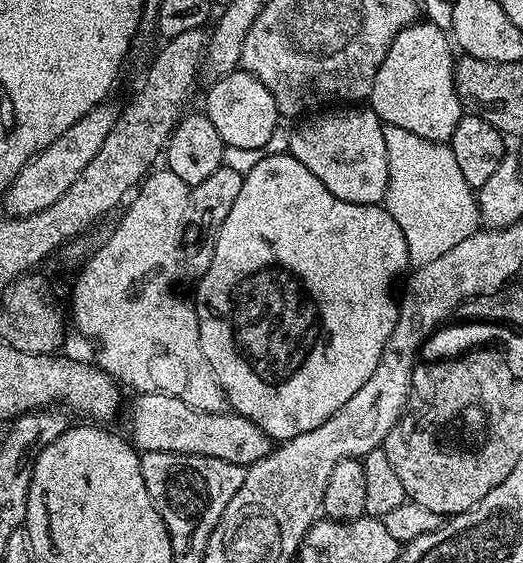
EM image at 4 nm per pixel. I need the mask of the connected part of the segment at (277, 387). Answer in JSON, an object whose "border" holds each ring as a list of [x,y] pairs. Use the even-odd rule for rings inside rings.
{"border":[[[285,152],[283,154],[265,154],[264,158],[258,160],[258,164],[254,164],[254,168],[250,168],[250,172],[244,175],[242,189],[238,191],[238,200],[234,200],[234,208],[230,208],[230,216],[226,216],[226,220],[222,220],[220,229],[215,231],[214,238],[216,238],[216,243],[212,246],[212,259],[209,260],[208,271],[205,272],[204,279],[201,280],[200,287],[196,290],[194,309],[198,320],[202,352],[212,366],[218,384],[224,390],[227,405],[246,420],[258,424],[258,428],[262,428],[262,432],[266,432],[269,438],[273,440],[287,440],[294,436],[302,436],[302,432],[314,432],[314,428],[326,424],[326,420],[330,420],[330,416],[334,416],[334,412],[338,412],[338,408],[342,408],[342,404],[346,404],[346,400],[350,400],[350,396],[354,396],[354,392],[358,392],[358,388],[362,388],[362,384],[366,384],[366,380],[370,380],[370,376],[374,376],[374,368],[378,368],[378,360],[382,360],[382,348],[386,348],[386,340],[390,340],[390,332],[394,332],[398,313],[398,302],[394,294],[392,298],[392,285],[395,284],[396,277],[400,273],[403,275],[410,266],[406,236],[402,236],[402,228],[398,228],[394,216],[390,216],[390,212],[385,210],[383,205],[367,206],[366,204],[354,204],[346,200],[338,200],[330,192],[330,188],[326,188],[326,184],[322,184],[322,180],[318,180],[318,176],[314,176],[314,172],[310,172],[310,168],[306,168],[306,164],[298,164],[298,160],[294,160],[292,154]]]}

